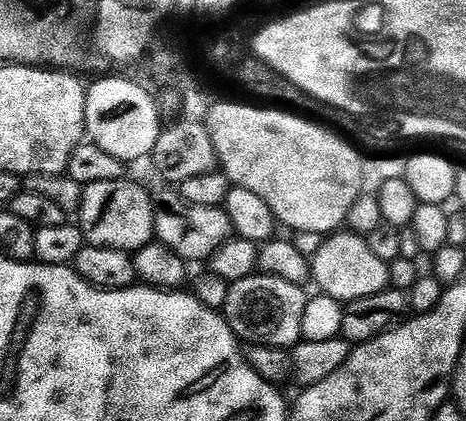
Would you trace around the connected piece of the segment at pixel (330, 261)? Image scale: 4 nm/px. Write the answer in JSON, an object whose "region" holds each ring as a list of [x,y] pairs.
{"region":[[[336,231],[332,233],[330,236],[327,236],[323,240],[323,243],[320,249],[318,249],[317,253],[314,256],[311,256],[311,265],[304,265],[304,267],[311,267],[311,278],[312,278],[313,284],[316,283],[320,287],[318,289],[323,294],[326,294],[330,296],[332,299],[341,303],[347,303],[347,301],[358,301],[357,303],[365,302],[367,297],[374,297],[377,295],[377,293],[387,292],[387,290],[389,290],[392,285],[392,282],[390,279],[390,265],[386,264],[384,260],[378,259],[376,255],[372,253],[372,251],[369,249],[369,243],[365,236],[357,236],[350,231]]]}

